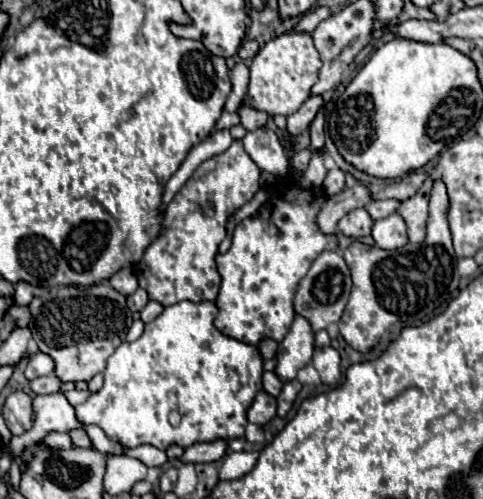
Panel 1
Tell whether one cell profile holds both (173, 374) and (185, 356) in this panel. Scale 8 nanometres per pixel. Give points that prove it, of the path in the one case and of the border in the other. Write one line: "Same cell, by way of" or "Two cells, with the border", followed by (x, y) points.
Same cell, by way of (177, 365)

